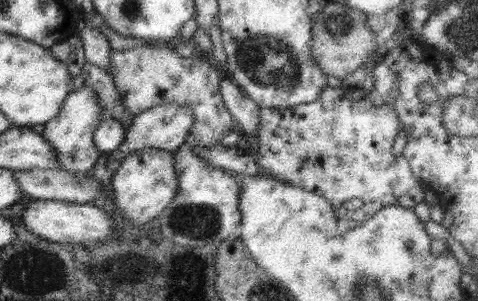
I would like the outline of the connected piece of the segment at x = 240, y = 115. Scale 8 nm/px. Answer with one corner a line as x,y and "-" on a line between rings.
224,71
220,74
219,86
226,110
234,119
237,130
257,137
261,107
249,95
246,95

